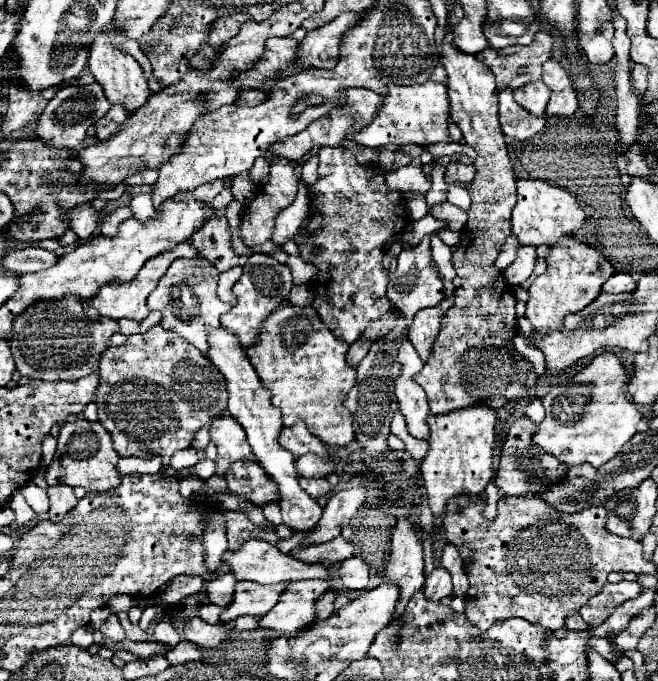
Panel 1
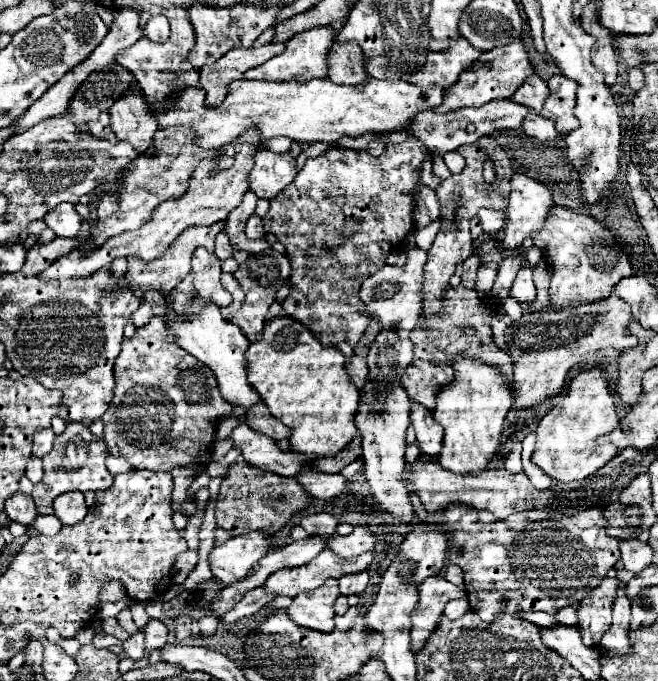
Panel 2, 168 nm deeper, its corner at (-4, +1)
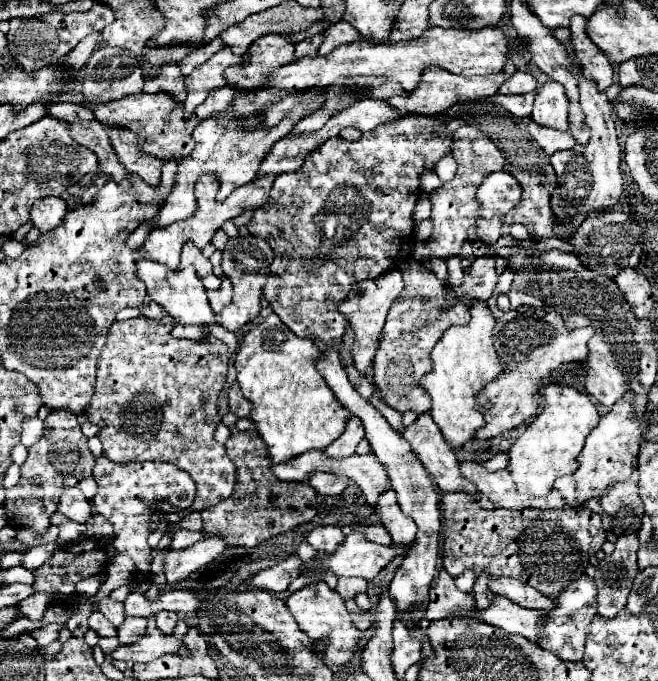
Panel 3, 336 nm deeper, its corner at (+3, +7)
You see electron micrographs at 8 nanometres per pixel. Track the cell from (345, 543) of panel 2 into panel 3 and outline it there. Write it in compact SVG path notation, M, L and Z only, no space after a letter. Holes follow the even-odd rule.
M372 525L364 531L364 535L368 537L368 541L380 543L380 545L392 545L392 537L384 525Z

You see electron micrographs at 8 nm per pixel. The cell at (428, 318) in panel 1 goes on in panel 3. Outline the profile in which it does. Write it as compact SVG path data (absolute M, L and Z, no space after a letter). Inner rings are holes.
M462 125L454 133L452 155L458 161L458 173L448 185L440 187L438 191L434 191L430 195L434 233L428 243L414 243L414 249L412 249L414 259L418 259L418 261L422 261L422 259L432 261L436 257L448 259L450 255L460 251L462 243L466 241L468 227L476 225L476 189L480 187L480 181L484 181L484 177L488 173L504 169L504 163L506 163L506 159L502 157L502 153L494 145L494 141L492 141L492 145L488 141L490 139L474 125Z

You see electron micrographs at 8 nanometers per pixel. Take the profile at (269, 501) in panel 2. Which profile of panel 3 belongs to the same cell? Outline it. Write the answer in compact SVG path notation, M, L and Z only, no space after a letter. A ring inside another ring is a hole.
M238 431L226 441L226 451L236 465L236 489L228 501L220 501L214 507L202 511L204 531L208 535L224 537L228 547L256 547L258 543L276 537L294 525L310 523L318 513L316 491L308 483L280 481L272 469L266 453L266 445L256 431Z

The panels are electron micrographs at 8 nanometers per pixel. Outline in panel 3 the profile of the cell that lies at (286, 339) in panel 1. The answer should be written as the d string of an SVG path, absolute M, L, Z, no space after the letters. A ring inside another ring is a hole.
M270 313L240 341L234 367L244 397L252 403L250 421L268 445L272 463L286 463L310 449L328 447L344 433L350 413L336 401L330 387L316 371L318 347L296 337L278 315Z

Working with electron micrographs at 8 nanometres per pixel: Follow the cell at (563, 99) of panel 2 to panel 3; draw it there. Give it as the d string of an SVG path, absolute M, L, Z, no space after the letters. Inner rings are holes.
M556 81L544 83L538 91L530 117L534 123L542 127L566 131L568 129L568 99L566 99L564 87Z

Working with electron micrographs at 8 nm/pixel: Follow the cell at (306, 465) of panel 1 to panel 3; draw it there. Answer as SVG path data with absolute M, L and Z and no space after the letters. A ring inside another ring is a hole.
M350 415L348 421L356 421L356 433L354 431L344 431L332 445L328 445L324 451L328 451L328 455L332 459L340 459L340 457L346 457L346 455L352 455L356 451L356 445L362 441L364 437L364 427L362 427L362 421L356 419L354 415Z

